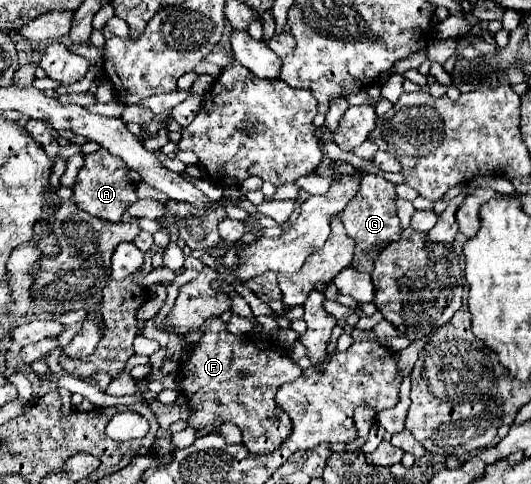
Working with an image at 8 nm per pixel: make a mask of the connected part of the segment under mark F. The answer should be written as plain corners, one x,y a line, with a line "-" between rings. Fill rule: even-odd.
211,317
211,321
207,321
203,327
203,339
199,341
199,345
195,347
193,355
189,361
179,365
179,373
183,377
181,381
181,393
187,397
189,407
183,409
177,403
175,405
163,405
159,401
149,403
161,429
169,429
171,423
179,421
179,419
189,419
191,427
197,429
205,429
209,423
213,423
217,417
221,417
225,423
231,421
235,423
241,431
243,431
243,443
249,451
253,453
267,453
277,449
277,445
281,445
281,441
285,441
285,437
289,437
289,429
291,429
291,419
289,415
275,403
275,393
279,391
279,387
283,383
295,381
301,375
301,369
295,365
295,361
287,355
285,349
271,345
271,343
255,343
255,341
245,341
243,337
231,335
225,329
225,323
219,317
-
239,371
245,371
247,375
241,377

